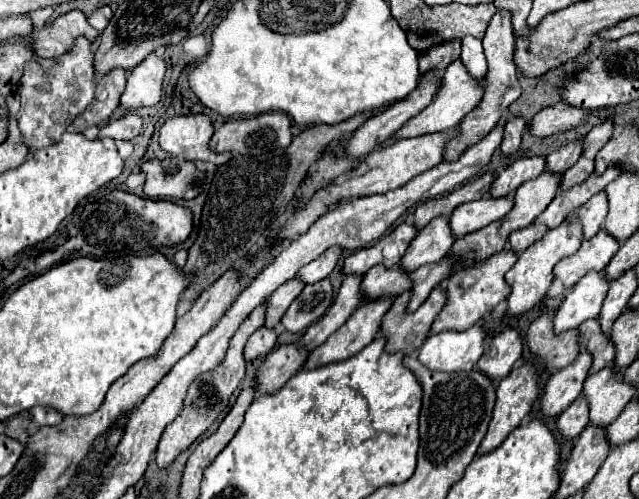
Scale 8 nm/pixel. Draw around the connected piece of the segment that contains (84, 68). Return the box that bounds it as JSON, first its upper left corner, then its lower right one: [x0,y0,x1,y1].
[18,36,98,148]

